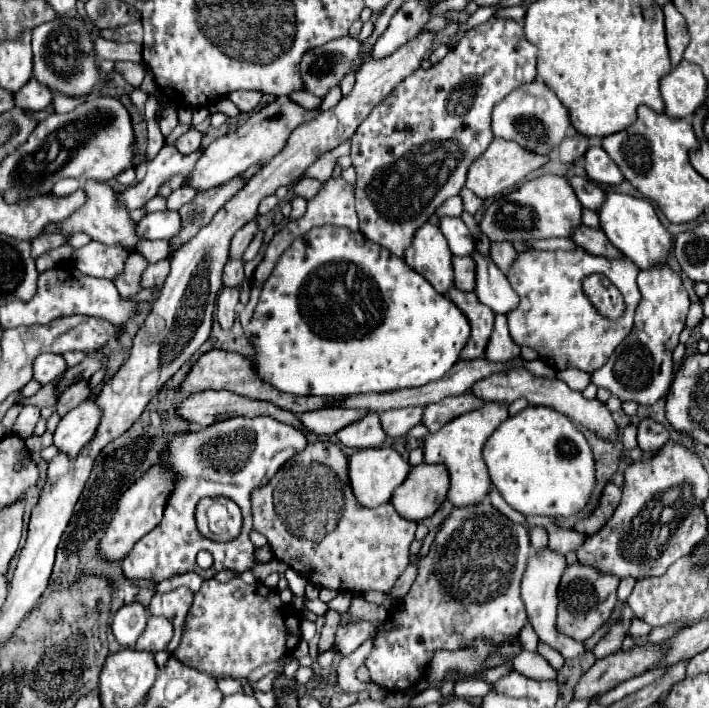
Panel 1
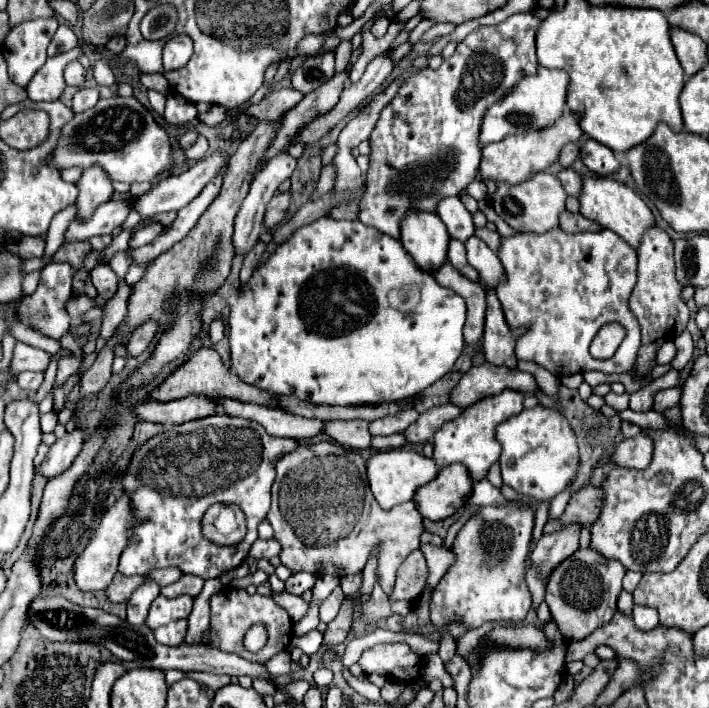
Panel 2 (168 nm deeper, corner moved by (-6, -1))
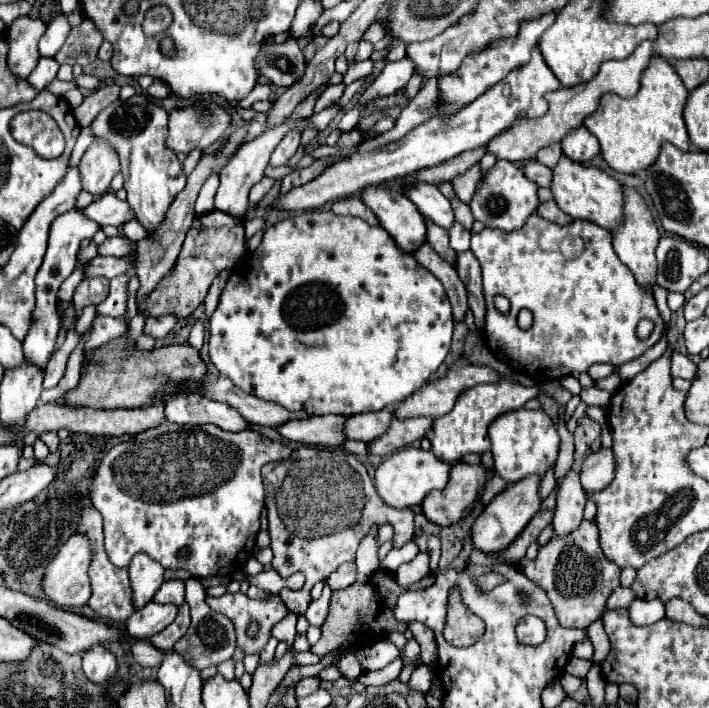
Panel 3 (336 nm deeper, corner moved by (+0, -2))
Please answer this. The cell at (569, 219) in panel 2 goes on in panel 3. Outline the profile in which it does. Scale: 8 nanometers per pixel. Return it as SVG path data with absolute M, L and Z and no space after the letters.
M544 201L544 203L540 203L538 209L536 209L536 213L542 215L544 219L552 221L552 223L558 223L558 225L566 225L566 223L572 221L572 217L568 217L566 213L562 213L562 211L558 209L558 205L554 205L554 201Z

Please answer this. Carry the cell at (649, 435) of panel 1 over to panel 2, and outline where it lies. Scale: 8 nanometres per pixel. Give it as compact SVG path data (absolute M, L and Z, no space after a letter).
M638 434L636 438L622 440L612 456L618 466L624 468L646 468L652 460L654 440L648 434Z

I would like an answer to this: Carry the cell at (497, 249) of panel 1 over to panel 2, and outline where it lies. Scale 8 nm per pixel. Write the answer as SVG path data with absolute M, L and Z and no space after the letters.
M476 228L476 236L482 238L494 252L500 250L500 234L498 232L492 232L488 228Z

